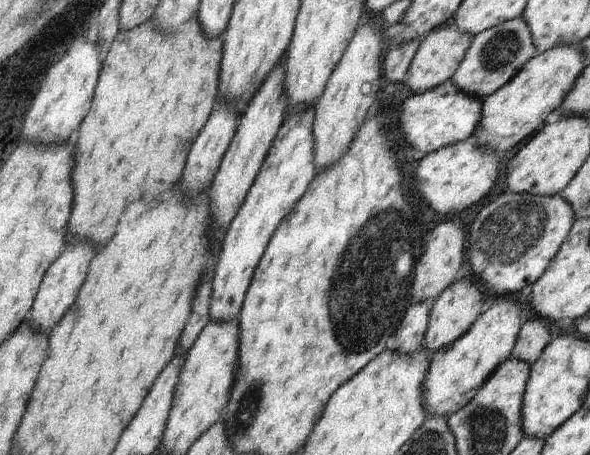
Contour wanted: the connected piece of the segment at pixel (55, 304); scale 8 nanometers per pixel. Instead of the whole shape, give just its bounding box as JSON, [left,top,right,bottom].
[27,242,94,336]

